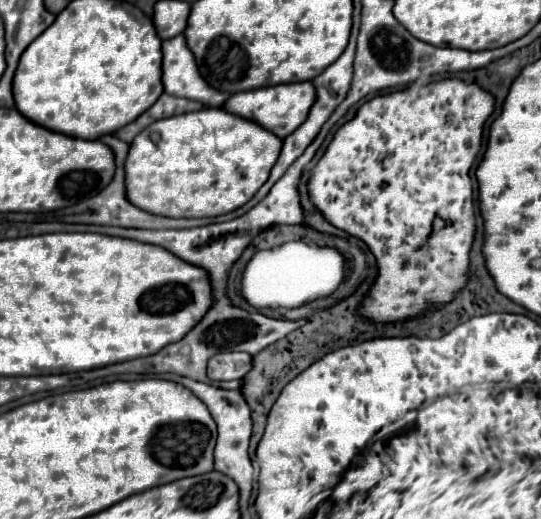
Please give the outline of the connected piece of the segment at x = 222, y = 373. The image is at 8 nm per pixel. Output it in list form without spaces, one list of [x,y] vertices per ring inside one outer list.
[[[223,352],[209,360],[207,376],[211,380],[241,380],[251,368],[253,356],[247,352]]]

